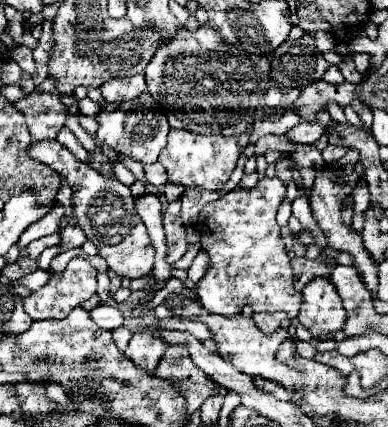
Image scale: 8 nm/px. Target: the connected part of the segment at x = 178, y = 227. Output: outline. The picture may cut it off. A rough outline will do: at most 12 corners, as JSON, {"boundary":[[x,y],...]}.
{"boundary":[[180,200],[164,212],[166,260],[174,266],[188,250]]}

